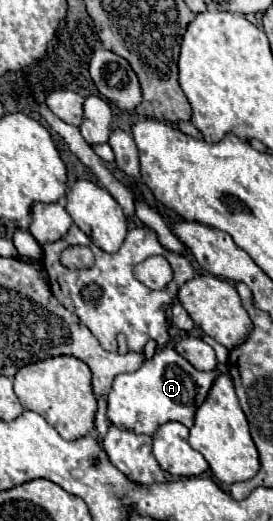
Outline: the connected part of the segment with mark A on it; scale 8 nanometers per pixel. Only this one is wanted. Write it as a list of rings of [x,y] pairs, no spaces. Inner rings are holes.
[[[160,348],[150,362],[144,362],[136,372],[124,372],[114,378],[112,390],[108,394],[108,410],[106,416],[110,424],[124,428],[146,432],[152,436],[166,422],[180,422],[192,428],[194,412],[204,402],[216,374],[226,372],[224,364],[218,364],[214,372],[196,370],[186,358],[182,358],[174,348]]]

